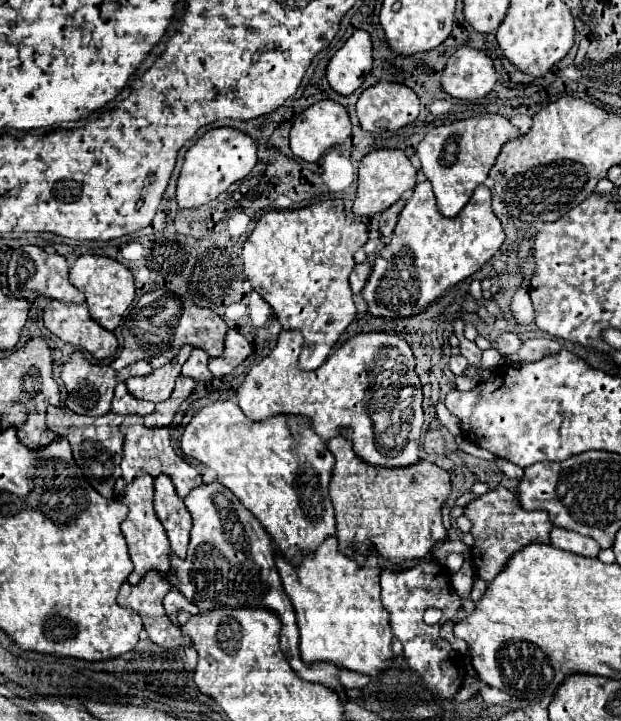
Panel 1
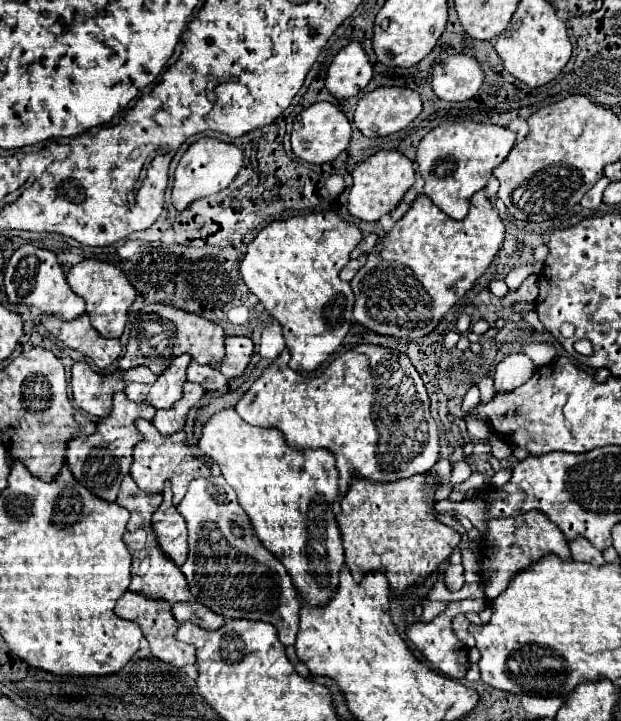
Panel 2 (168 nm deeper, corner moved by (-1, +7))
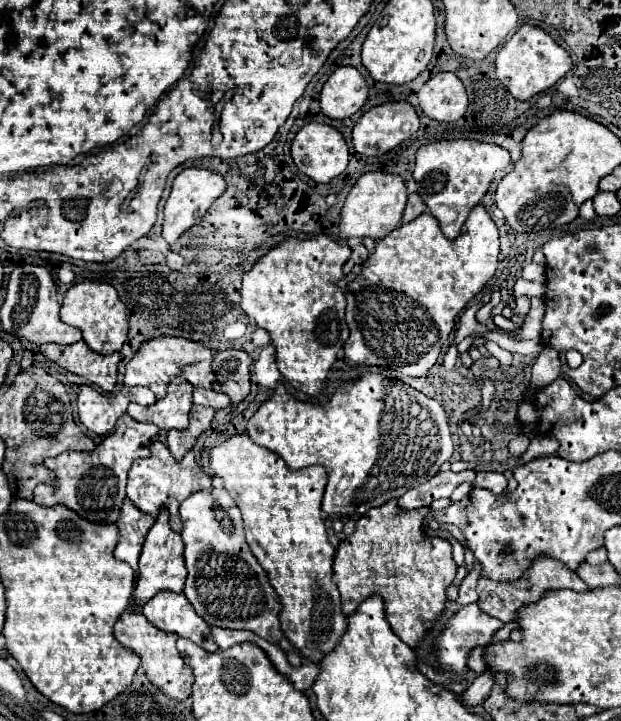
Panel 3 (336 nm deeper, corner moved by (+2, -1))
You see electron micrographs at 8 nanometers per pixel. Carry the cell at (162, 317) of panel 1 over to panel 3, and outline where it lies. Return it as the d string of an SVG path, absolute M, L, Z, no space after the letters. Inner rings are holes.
M160 336L160 338L154 338L150 342L142 344L138 354L128 362L126 374L124 374L124 384L126 386L146 386L156 394L158 400L162 400L166 396L166 386L174 376L188 380L196 388L212 388L212 384L216 382L214 372L212 372L212 360L214 360L214 352L208 350L200 342Z

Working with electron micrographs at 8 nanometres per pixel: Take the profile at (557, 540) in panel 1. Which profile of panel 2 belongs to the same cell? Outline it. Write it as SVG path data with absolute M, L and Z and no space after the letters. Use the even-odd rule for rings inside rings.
M577 536L575 540L571 540L569 542L569 550L571 550L571 556L575 560L579 560L579 562L589 562L589 564L595 564L595 566L605 564L601 552L583 536Z

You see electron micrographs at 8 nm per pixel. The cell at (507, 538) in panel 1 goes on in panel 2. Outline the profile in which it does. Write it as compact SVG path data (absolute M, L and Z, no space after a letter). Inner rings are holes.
M525 512L519 516L507 516L503 520L489 520L487 534L481 536L479 560L481 560L481 584L489 600L499 596L503 588L507 588L511 576L515 572L527 568L531 562L539 560L543 554L559 554L563 560L571 560L571 552L567 548L567 540L563 532L543 514L543 512Z

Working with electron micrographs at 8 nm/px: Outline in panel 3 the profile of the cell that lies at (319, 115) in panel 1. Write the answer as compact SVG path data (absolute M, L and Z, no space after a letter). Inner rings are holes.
M310 122L306 126L300 128L300 132L296 134L294 142L292 142L292 160L296 164L296 168L306 174L310 180L318 182L318 184L328 184L330 180L334 180L336 176L340 176L350 160L350 152L348 152L348 144L344 140L344 136L328 126L328 124L320 124L320 122Z

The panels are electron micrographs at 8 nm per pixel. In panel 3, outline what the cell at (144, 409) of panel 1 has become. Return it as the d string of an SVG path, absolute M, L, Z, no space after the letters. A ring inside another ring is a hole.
M124 414L116 430L98 444L92 452L64 452L56 458L46 458L44 464L56 476L54 484L38 484L34 502L42 506L64 504L80 518L96 524L114 524L120 518L120 506L126 498L126 474L134 460L150 456L150 442L160 430L152 424L140 424Z

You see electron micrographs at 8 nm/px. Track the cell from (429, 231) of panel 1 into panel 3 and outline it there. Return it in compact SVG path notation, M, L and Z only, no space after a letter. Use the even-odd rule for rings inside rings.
M476 206L462 226L462 232L452 242L442 236L436 218L428 212L416 220L398 226L382 238L362 264L360 276L346 288L346 320L350 338L344 346L348 366L384 366L396 368L406 376L422 378L436 364L442 348L454 328L458 312L486 286L498 268L498 228L482 206Z

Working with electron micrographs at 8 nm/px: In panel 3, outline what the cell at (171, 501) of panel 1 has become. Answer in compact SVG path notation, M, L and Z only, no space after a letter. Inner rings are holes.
M160 510L160 516L156 518L154 526L150 528L142 554L140 554L140 572L138 572L138 580L134 586L134 594L132 594L132 612L138 612L150 598L154 598L158 592L162 590L170 590L180 594L184 590L184 580L186 580L186 566L184 566L184 544L180 540L180 534L176 534L170 526L168 526L168 512Z

